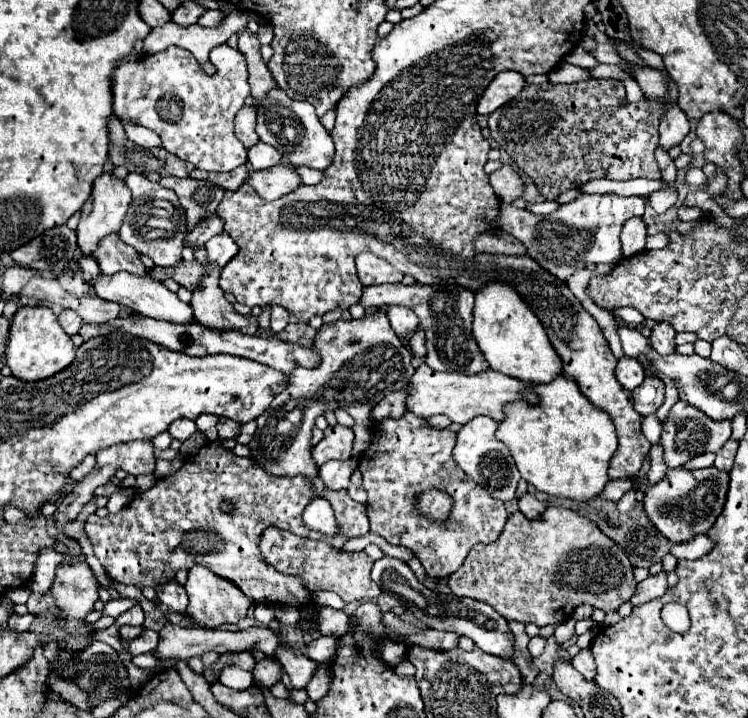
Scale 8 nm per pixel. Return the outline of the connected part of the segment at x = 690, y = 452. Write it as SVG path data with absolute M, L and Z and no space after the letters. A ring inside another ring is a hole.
M679 400L667 414L665 422L661 424L663 432L661 432L661 446L665 450L665 464L669 468L679 468L683 466L689 458L697 456L697 454L705 454L705 452L717 452L731 436L731 422L713 422L709 416L705 416L701 410L697 410L695 406Z

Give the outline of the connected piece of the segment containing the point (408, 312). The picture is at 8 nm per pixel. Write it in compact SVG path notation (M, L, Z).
M391 304L385 308L387 318L391 322L391 328L397 332L397 336L401 338L411 338L411 332L417 328L419 318L415 316L415 312L407 306L399 306L399 304Z

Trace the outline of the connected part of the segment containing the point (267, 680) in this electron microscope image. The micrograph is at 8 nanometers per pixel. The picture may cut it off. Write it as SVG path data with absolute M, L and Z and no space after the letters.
M265 658L265 660L257 662L257 666L253 670L253 678L257 682L263 682L265 686L273 686L281 680L281 664L277 660Z

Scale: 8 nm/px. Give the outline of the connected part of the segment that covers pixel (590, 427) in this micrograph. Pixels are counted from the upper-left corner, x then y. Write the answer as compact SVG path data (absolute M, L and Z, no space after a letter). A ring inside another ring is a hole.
M557 376L553 382L537 384L533 388L541 396L541 406L529 406L523 400L515 402L513 406L509 404L505 408L505 420L497 428L497 440L509 446L517 470L539 492L545 492L557 498L571 498L577 502L595 500L603 492L605 484L609 482L607 466L609 466L613 452L617 450L615 426L609 414L605 414L605 410L597 410L581 394L579 386L573 380L567 380L565 376Z

